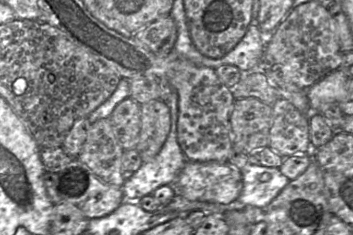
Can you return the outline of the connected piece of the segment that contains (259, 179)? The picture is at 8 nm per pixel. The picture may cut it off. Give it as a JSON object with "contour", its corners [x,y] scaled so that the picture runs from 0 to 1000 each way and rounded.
{"contour":[[[703,694],[680,728],[688,753],[688,804],[674,847],[649,868],[748,889],[822,774],[790,715]]]}

